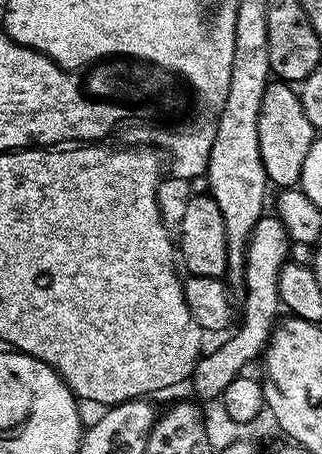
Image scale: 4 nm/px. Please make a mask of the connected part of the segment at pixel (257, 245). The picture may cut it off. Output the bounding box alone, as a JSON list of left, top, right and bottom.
[190,214,290,401]

